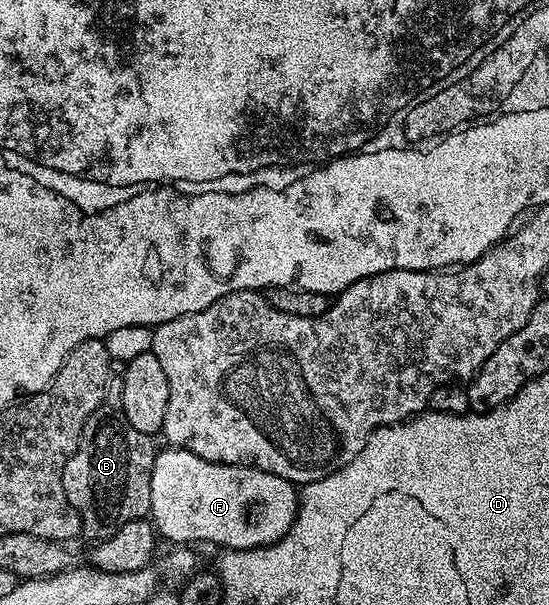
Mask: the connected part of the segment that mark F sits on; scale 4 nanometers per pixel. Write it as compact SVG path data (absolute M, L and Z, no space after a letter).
M164 447L159 450L156 454L156 458L154 459L154 467L152 468L152 478L150 479L150 503L152 504L152 512L150 514L150 520L159 536L161 538L164 537L168 541L176 541L172 542L175 543L177 546L184 547L187 546L189 543L196 543L192 541L205 541L208 545L224 545L220 546L223 547L225 550L229 549L257 549L258 547L266 547L267 545L272 545L278 539L282 539L288 532L290 531L290 527L294 523L294 519L296 518L296 511L300 507L300 499L298 496L298 489L297 486L293 485L291 481L287 481L286 479L282 479L278 475L274 475L273 473L267 473L266 471L262 471L261 469L254 469L251 465L223 465L222 463L214 463L213 461L207 461L206 459L202 459L198 455L194 455L190 451L186 451L185 449L177 449L175 447Z

